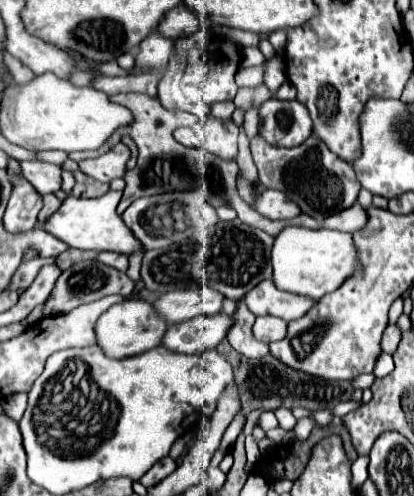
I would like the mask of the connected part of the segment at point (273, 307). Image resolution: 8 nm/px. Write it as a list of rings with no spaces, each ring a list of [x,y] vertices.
[[[271,280],[259,282],[251,292],[247,292],[243,302],[255,316],[269,314],[287,322],[301,318],[315,304],[315,300],[309,300],[307,296],[277,290]]]

